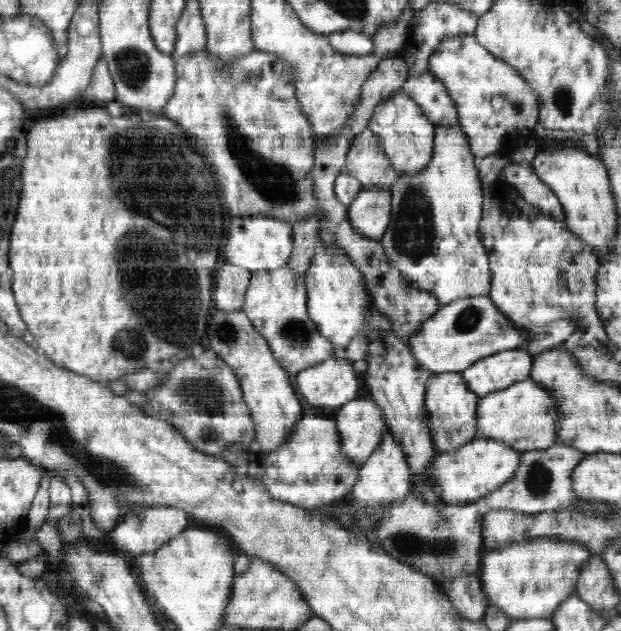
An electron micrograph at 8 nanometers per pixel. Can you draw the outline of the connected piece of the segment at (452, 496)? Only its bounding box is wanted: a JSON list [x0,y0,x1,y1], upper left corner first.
[425,437,522,505]

